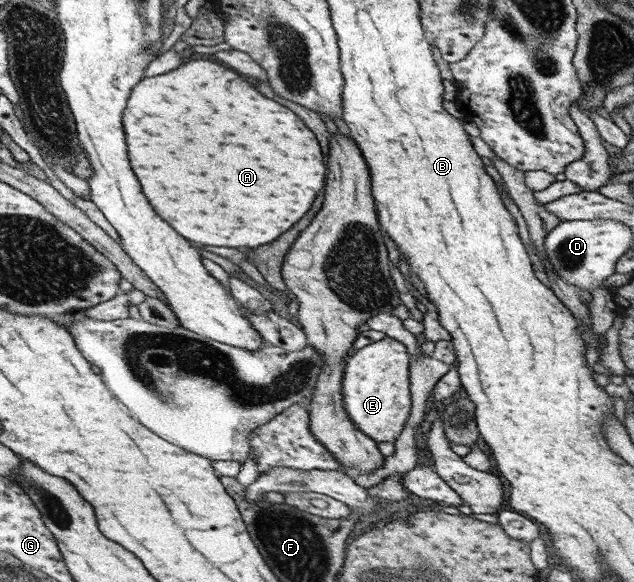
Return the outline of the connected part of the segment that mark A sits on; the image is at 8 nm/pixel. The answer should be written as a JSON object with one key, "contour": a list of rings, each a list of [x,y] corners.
{"contour":[[[191,60],[181,63],[179,68],[143,78],[138,84],[132,87],[129,99],[123,109],[123,130],[125,130],[125,144],[127,144],[127,154],[129,154],[129,164],[141,184],[141,190],[153,210],[183,238],[205,244],[205,246],[229,246],[229,248],[255,248],[259,244],[275,240],[279,234],[283,234],[289,226],[293,226],[311,206],[315,200],[315,194],[323,186],[323,158],[317,146],[317,140],[313,138],[311,130],[303,126],[303,122],[285,106],[275,104],[273,100],[261,96],[255,88],[251,88],[239,74],[223,68],[223,64],[210,62],[209,60]]]}

